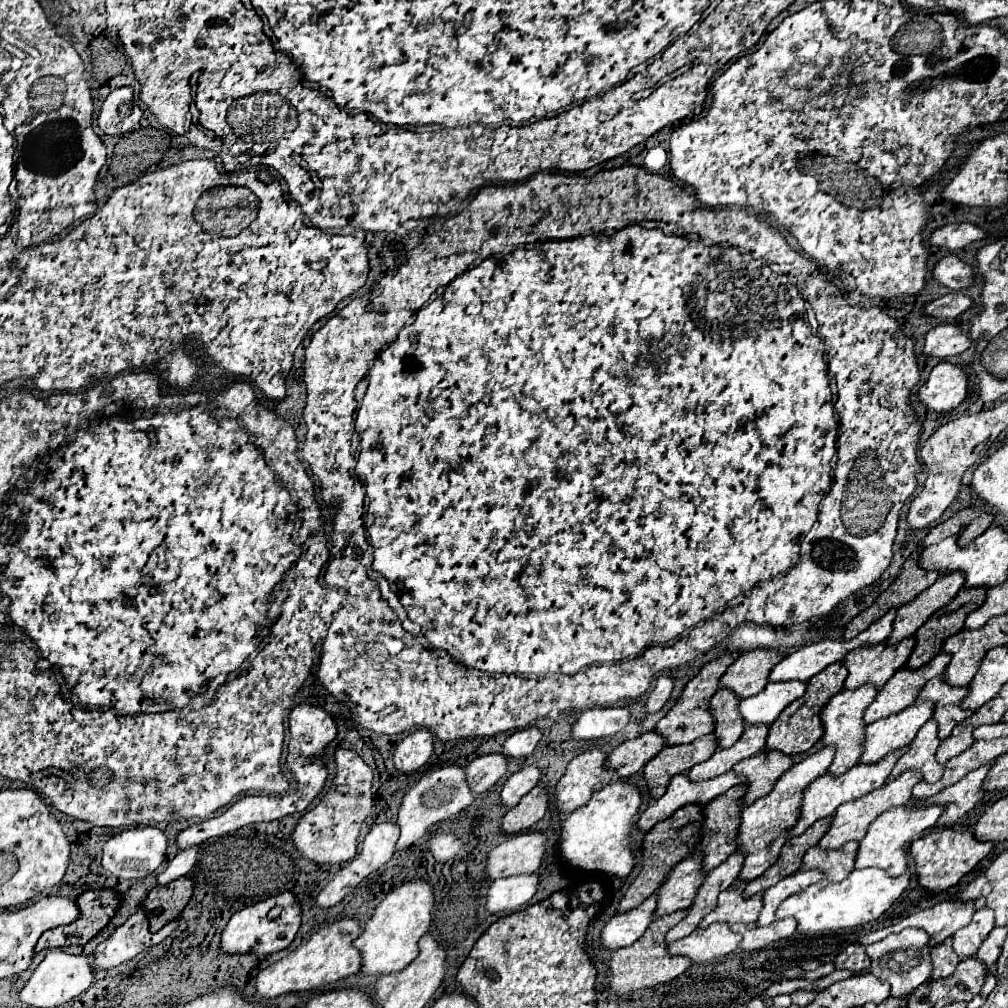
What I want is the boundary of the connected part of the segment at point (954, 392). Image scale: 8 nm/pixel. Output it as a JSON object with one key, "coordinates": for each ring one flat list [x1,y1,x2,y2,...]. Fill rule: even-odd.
{"coordinates":[[942,361,930,371,928,381,918,389,918,401,938,413,952,411,964,401,966,389,968,379,964,371,948,361]]}

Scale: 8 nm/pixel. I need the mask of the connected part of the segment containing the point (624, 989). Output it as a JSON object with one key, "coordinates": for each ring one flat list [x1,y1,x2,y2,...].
{"coordinates":[[676,911,672,915,656,917,650,923,650,927,644,931,642,939,638,939,638,943,634,943,630,947,624,947,624,949,616,949,612,953,612,961,610,961,610,969,612,969,610,989,614,993,622,995,622,993,632,993,632,991,638,991,638,989,646,989,646,987,654,987,654,985,666,983,670,979,680,977,690,967,690,959,668,955,666,943,664,943,664,937,666,937,668,929,674,927,684,915,686,915,686,911]]}

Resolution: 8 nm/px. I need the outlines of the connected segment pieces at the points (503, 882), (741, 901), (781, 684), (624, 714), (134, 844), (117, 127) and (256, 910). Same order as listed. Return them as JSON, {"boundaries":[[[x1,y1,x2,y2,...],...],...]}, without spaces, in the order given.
{"boundaries":[[[514,875,496,879,486,895,486,911,496,913,514,913,520,911,536,893,538,875]],[[726,889,722,895,718,895,718,905,710,915,702,919,698,927,706,927,710,923,722,921,722,923,756,923,758,913,762,907,762,893,744,899,740,889]],[[778,681,768,683,764,691,754,697,740,699,738,711,746,725,770,725,782,713,786,705,804,695,806,683,802,681]],[[592,707,582,713,574,723,570,737,572,739,600,739,618,733,630,719,630,713,624,707]],[[134,827,130,831,122,831,106,841,102,853,102,867,122,879,142,879,154,873,156,867,166,859,166,845,166,835,156,827]],[[132,87,114,89,102,103,98,113,98,127,106,135,124,135,142,119,140,107,134,103]],[[280,893,266,901,244,907,234,913,220,935,220,949,228,955,250,953,256,957,266,957,270,953,286,949,300,929,300,905,292,893]]]}

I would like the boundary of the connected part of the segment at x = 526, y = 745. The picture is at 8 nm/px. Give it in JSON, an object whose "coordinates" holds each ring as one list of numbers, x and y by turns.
{"coordinates":[[526,727,522,731,516,731,504,741,502,753,506,757,528,757,534,751,534,747,538,745,540,737,542,737,542,733,538,727]]}

